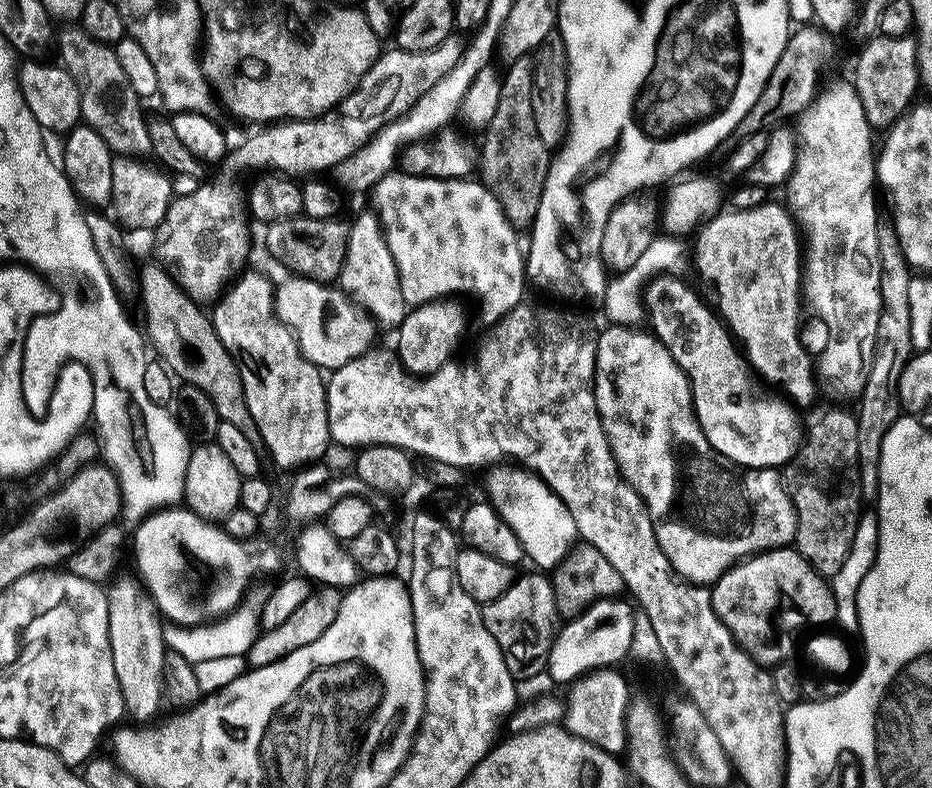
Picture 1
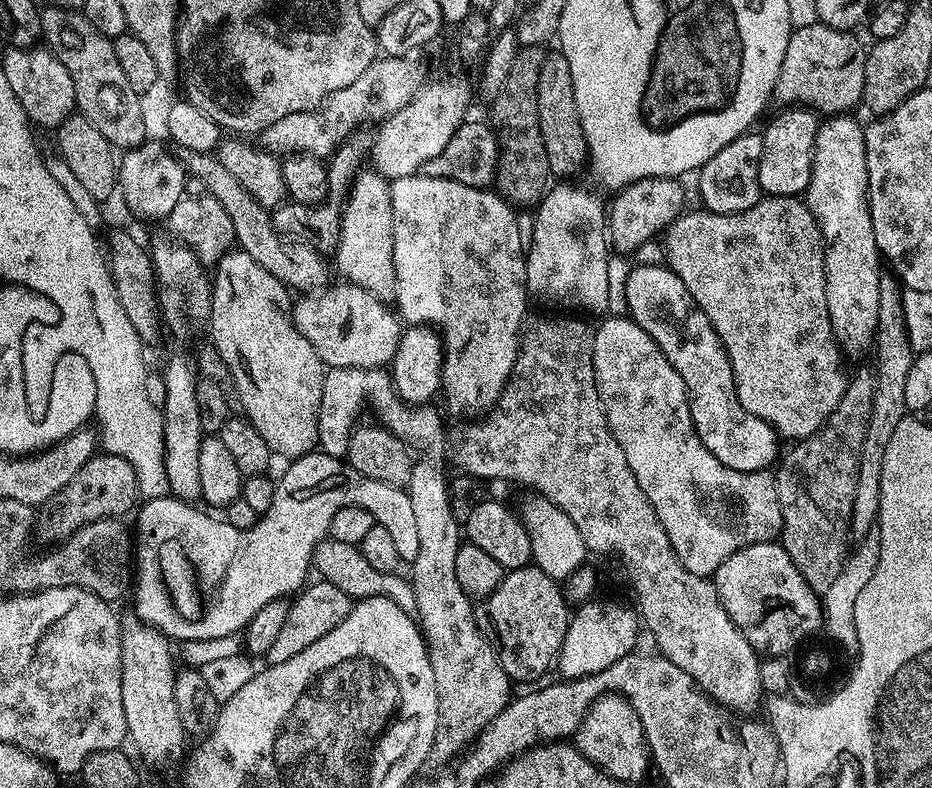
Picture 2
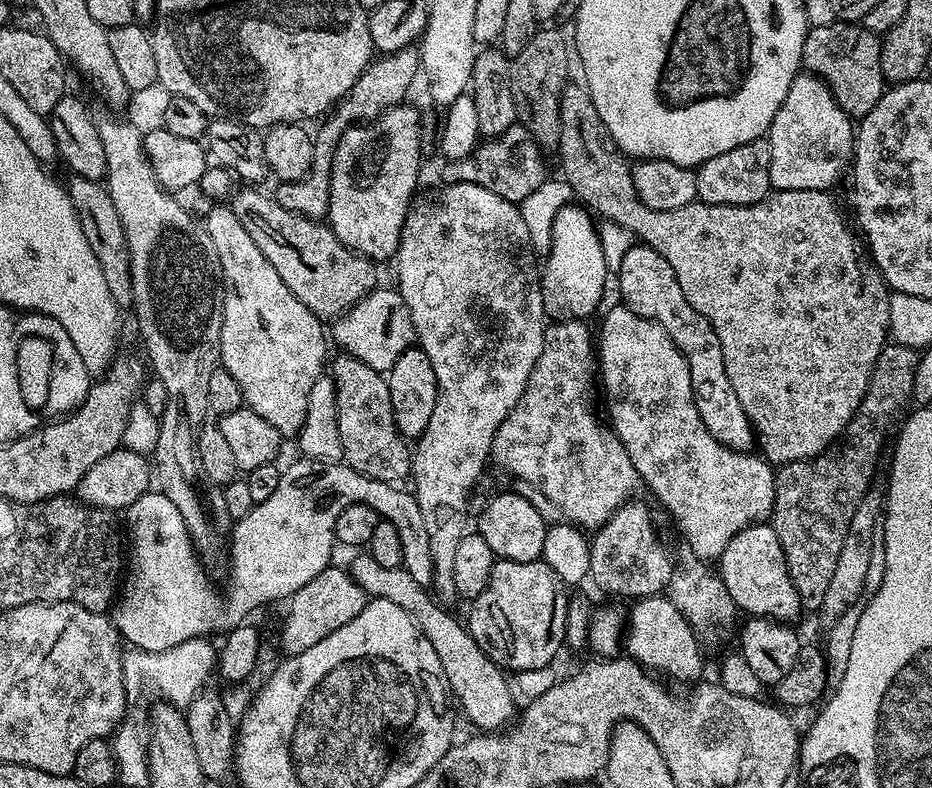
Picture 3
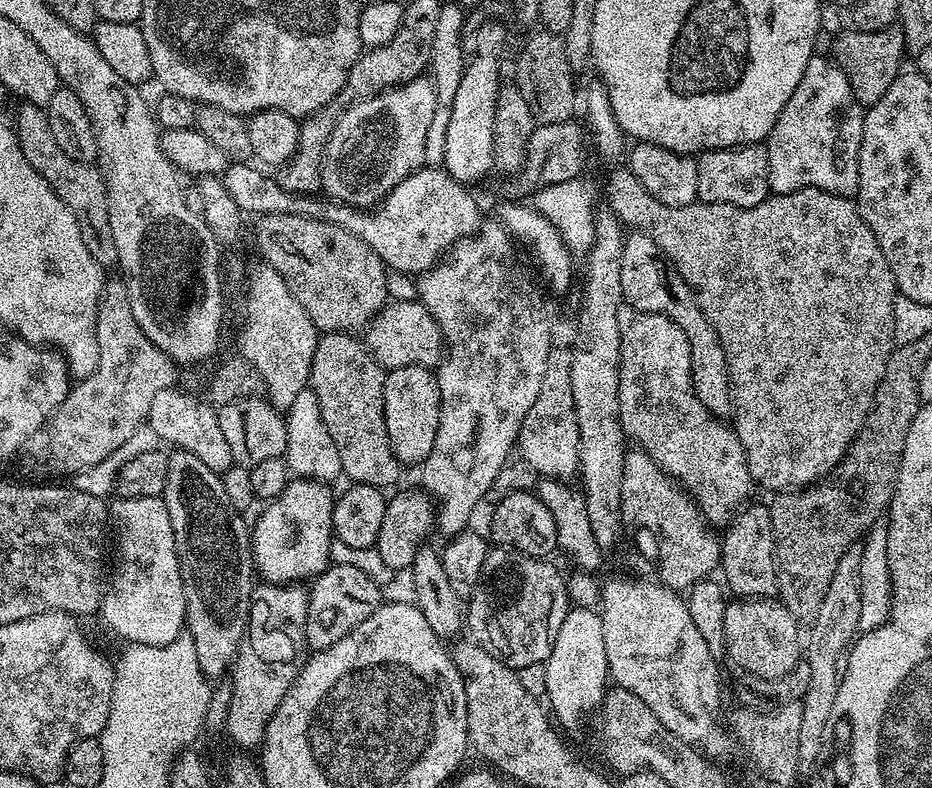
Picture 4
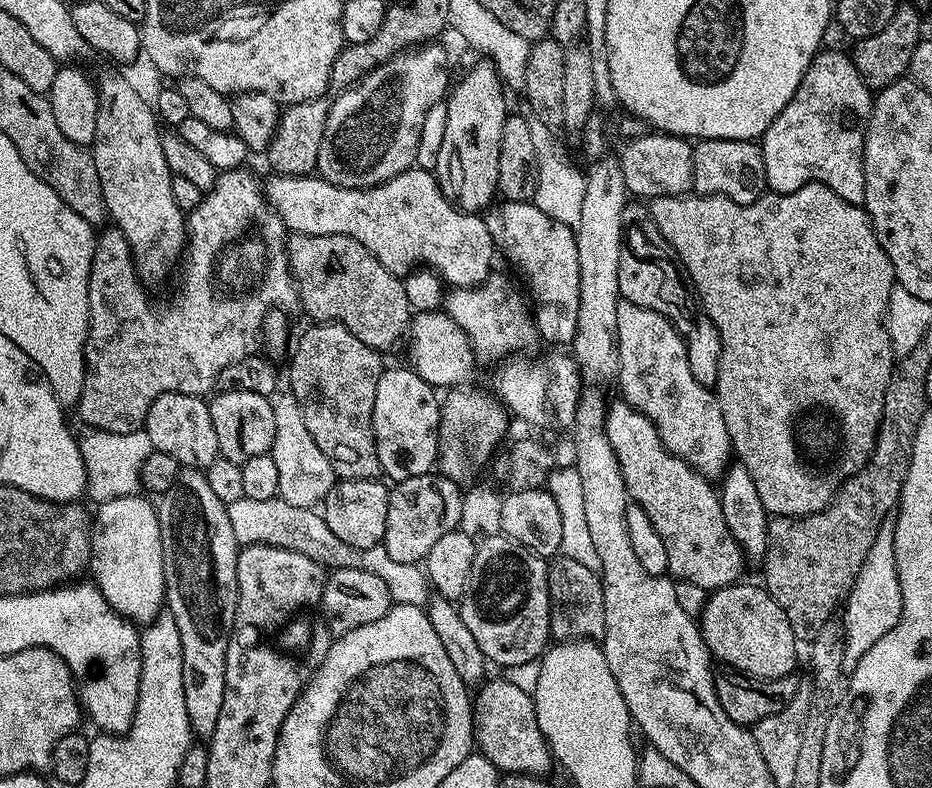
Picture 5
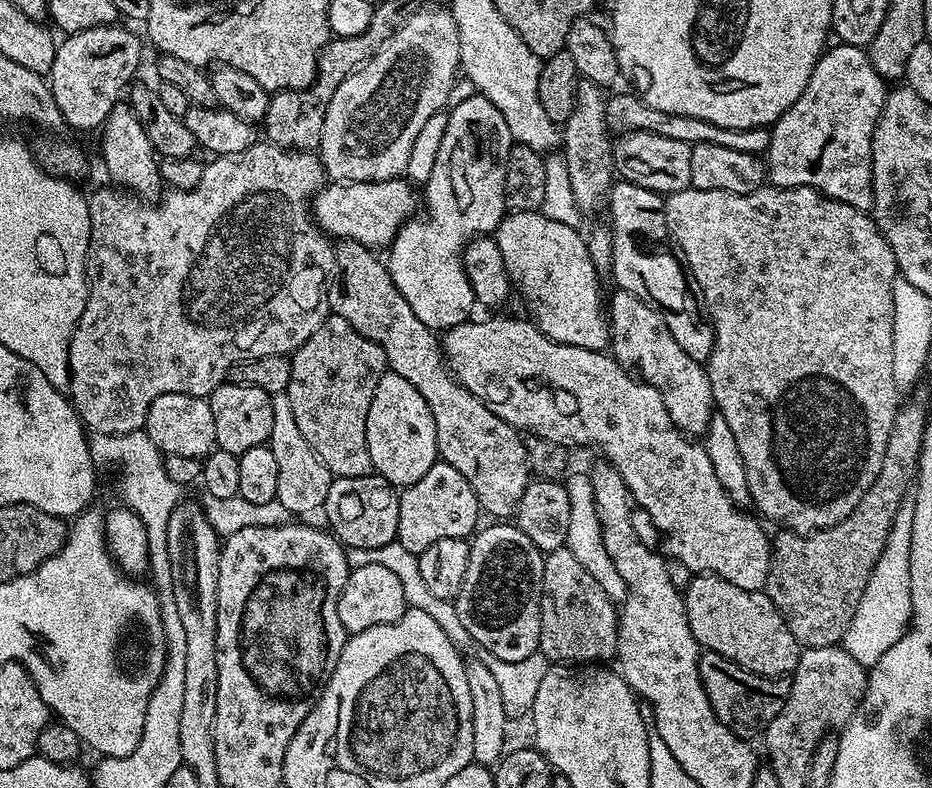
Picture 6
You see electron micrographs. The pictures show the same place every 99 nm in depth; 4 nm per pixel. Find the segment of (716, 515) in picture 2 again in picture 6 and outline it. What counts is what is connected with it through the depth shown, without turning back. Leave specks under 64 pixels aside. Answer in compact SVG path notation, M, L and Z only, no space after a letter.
M616 290L613 293L612 301L608 300L606 304L611 329L611 355L616 357L619 364L635 370L641 380L660 391L662 402L666 402L666 410L676 428L689 437L703 437L714 411L710 378L705 365L690 358L690 354L686 354L686 350L674 342L674 334L670 334L670 326L666 326L664 315L647 300L640 300L629 292Z

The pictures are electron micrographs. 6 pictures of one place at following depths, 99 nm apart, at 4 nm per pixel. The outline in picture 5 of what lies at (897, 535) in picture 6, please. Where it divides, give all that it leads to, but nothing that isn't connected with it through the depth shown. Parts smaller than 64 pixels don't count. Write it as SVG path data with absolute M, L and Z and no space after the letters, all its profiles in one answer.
M895 515L888 516L882 522L870 551L866 553L866 562L862 562L862 570L858 570L858 578L854 578L854 586L842 605L845 669L856 668L862 654L866 654L874 642L890 634L902 618L902 582L898 582L898 558L894 558L895 525Z

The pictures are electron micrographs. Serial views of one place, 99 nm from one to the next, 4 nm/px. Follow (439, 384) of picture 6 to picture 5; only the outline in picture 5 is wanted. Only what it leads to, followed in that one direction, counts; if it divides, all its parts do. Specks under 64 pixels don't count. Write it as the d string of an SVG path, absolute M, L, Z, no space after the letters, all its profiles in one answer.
M340 234L317 236L289 235L288 269L298 289L298 304L305 308L316 322L331 322L346 326L354 338L366 342L381 354L387 354L408 334L414 309L406 298L404 281L395 276L362 242Z

